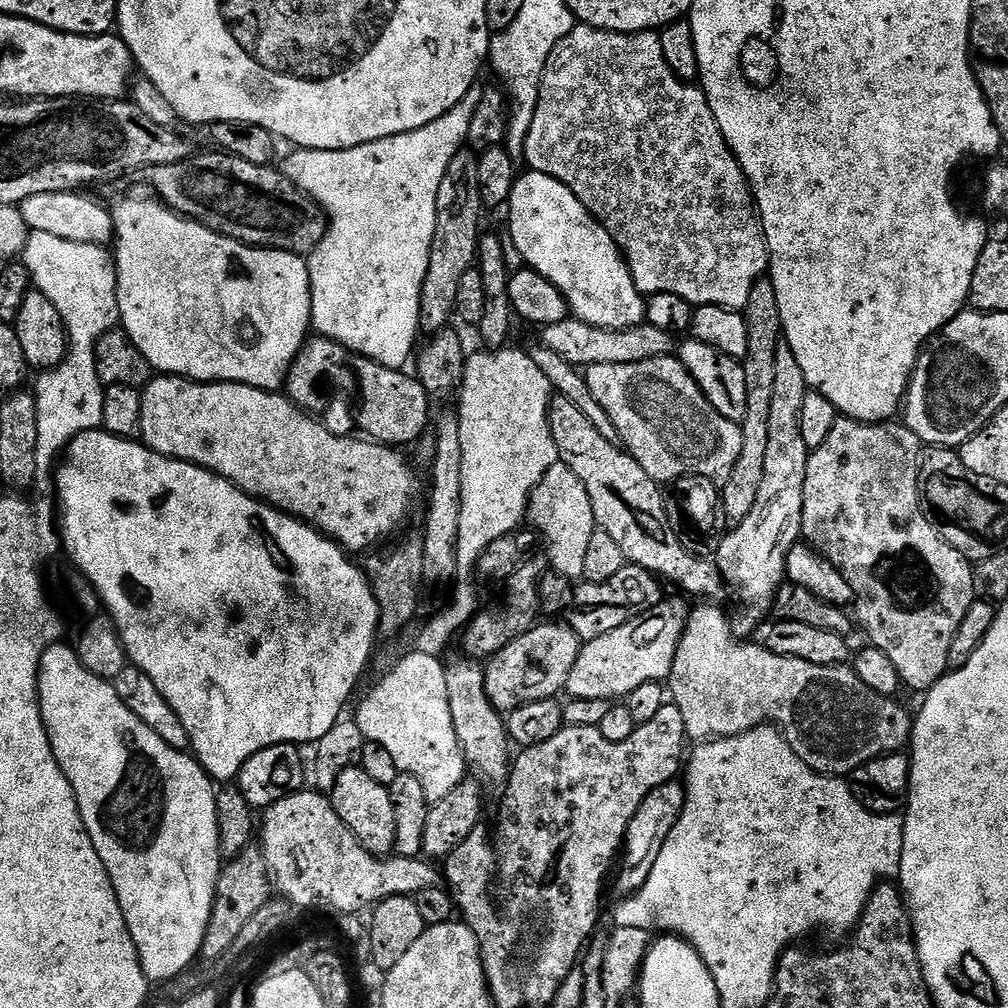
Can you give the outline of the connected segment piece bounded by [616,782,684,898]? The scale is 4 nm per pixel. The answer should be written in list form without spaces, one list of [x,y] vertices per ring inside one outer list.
[[[669,782],[658,786],[658,790],[650,790],[646,794],[646,802],[638,806],[638,814],[628,820],[628,828],[622,833],[622,853],[624,852],[624,865],[616,876],[616,888],[621,897],[627,898],[637,892],[646,882],[652,869],[652,861],[662,850],[670,830],[680,817],[680,809],[684,807],[684,794],[681,785]]]

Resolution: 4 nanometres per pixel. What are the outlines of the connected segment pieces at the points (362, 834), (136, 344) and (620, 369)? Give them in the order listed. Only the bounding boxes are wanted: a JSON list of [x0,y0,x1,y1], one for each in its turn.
[[330,766,396,858],[111,196,312,392],[583,358,743,486]]

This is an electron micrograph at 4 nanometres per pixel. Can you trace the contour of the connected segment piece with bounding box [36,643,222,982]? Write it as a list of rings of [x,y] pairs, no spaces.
[[[63,643],[52,645],[52,647],[47,648],[40,660],[40,670],[36,673],[36,694],[40,706],[40,719],[47,733],[54,758],[62,770],[62,774],[72,787],[72,794],[80,811],[80,821],[84,823],[84,833],[88,836],[98,858],[102,862],[102,866],[106,870],[106,874],[110,878],[112,889],[116,895],[116,902],[122,910],[128,933],[134,942],[136,953],[140,959],[140,969],[149,982],[155,982],[155,980],[171,982],[185,975],[191,969],[188,967],[195,962],[196,956],[198,960],[201,955],[204,947],[204,935],[208,929],[210,914],[212,913],[212,903],[216,897],[216,887],[218,886],[218,878],[222,867],[222,853],[220,851],[218,803],[216,804],[216,792],[212,789],[214,781],[205,772],[195,755],[179,752],[166,742],[162,742],[162,738],[154,735],[127,708],[123,700],[120,699],[119,691],[111,683],[101,680],[98,676],[91,675],[88,669],[84,667],[84,661],[79,658],[76,659],[74,656],[72,660],[71,654],[64,652],[64,647]]]

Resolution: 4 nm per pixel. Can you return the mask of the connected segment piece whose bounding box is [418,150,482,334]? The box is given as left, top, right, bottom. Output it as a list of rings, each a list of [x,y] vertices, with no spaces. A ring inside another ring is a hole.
[[[461,150],[452,159],[448,173],[438,186],[436,199],[436,225],[430,250],[428,269],[420,290],[418,305],[418,324],[435,334],[449,327],[448,315],[453,315],[456,306],[456,295],[464,275],[477,263],[478,249],[482,229],[480,229],[480,183],[476,173],[478,156],[475,151]]]

